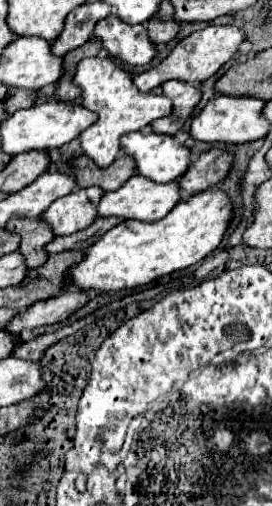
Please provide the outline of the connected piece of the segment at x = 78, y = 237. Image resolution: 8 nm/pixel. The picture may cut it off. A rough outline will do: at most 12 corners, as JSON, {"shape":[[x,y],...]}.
{"shape":[[96,218],[90,228],[54,238],[46,250],[86,250],[124,218]]}

